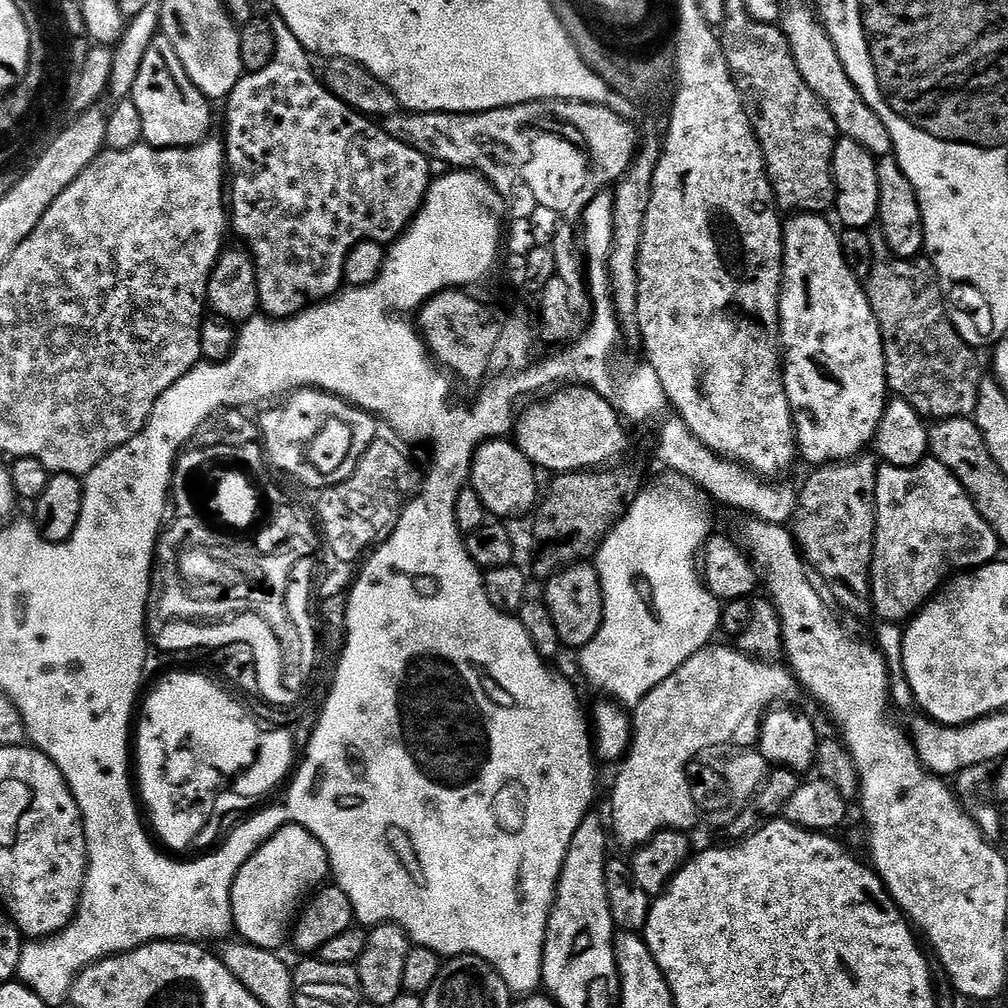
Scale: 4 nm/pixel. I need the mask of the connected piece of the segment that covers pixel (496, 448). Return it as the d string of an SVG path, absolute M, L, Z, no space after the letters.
M508 438L488 440L472 454L470 486L478 494L478 498L482 498L485 513L500 522L516 520L524 515L527 517L535 509L538 503L536 475L536 465Z

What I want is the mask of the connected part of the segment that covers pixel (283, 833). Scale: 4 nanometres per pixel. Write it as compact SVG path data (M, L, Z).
M285 824L238 870L232 883L232 923L247 943L269 950L289 939L290 929L308 897L329 879L328 855L300 824Z

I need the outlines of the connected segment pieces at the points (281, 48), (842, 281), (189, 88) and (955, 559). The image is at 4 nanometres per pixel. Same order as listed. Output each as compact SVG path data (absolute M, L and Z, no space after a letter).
M281 43L274 50L274 58L265 68L241 76L234 90L226 97L228 136L223 137L226 168L230 173L230 228L233 233L236 231L245 240L243 243L247 251L252 253L258 278L260 312L273 320L288 320L314 304L322 304L325 300L333 299L344 284L346 254L358 242L373 240L388 246L399 240L424 204L428 185L434 176L434 172L428 169L430 161L427 156L418 150L410 150L410 146L402 146L402 142L398 142L398 138L390 138L390 134L386 134L379 123L373 122L367 116L361 116L350 106L343 104L337 96L324 87L321 77L317 73L316 76L312 73L313 57L303 50L292 52L293 45L288 44Z
M796 214L792 221L783 225L784 230L784 279L780 286L780 342L782 345L782 367L784 369L784 385L786 398L792 407L792 421L796 427L796 450L801 461L821 466L838 464L841 461L850 461L853 456L861 455L864 448L876 439L876 431L882 422L884 408L888 405L890 393L888 379L884 369L884 343L880 337L880 327L874 318L874 310L868 301L865 285L857 280L856 276L846 266L846 258L842 254L842 246L837 229L832 229L820 214Z
M167 43L160 47L155 49L154 54L142 58L142 67L138 70L138 82L134 82L134 90L130 97L134 106L138 106L138 114L142 114L143 143L152 148L192 148L209 139L213 105L208 97L200 93L198 86L190 82L182 66L182 58L178 58L178 50L174 50L174 46Z
M925 458L913 468L889 464L879 469L870 599L872 612L880 615L881 621L903 625L940 591L949 577L993 563L1000 551L998 534L974 510L966 490L942 462Z

